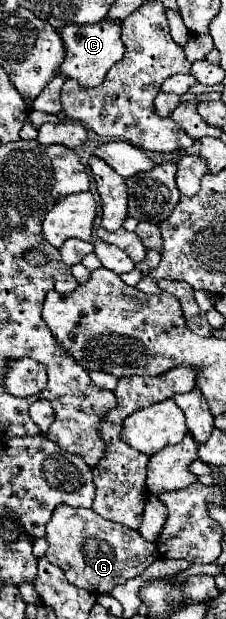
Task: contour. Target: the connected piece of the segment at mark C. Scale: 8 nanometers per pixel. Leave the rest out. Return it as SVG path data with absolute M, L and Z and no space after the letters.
M104 19L96 25L66 25L60 31L66 45L66 61L60 65L60 73L76 79L84 87L98 87L110 67L124 57L124 41L122 41L122 23Z

